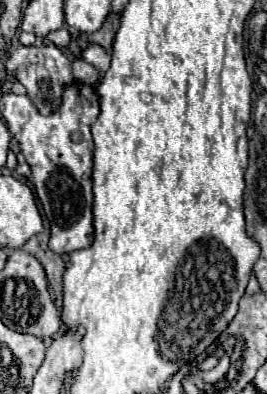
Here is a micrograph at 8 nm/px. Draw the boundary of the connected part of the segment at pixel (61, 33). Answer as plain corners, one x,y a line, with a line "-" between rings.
63,27
63,29
57,29
57,31
47,33
47,35
45,35
45,39
47,39
49,43
57,45
59,49
65,49
65,47
67,47
67,43
69,43
69,39
71,39
71,33
69,33
69,29
67,29
67,27

